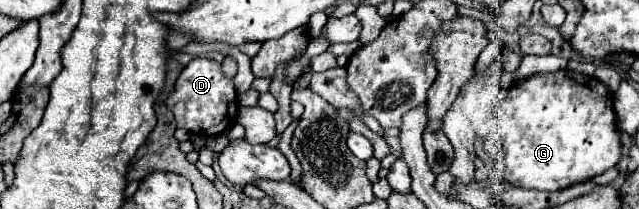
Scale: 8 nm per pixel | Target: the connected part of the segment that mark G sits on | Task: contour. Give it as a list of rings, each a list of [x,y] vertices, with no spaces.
[[[570,69],[516,81],[494,115],[506,157],[506,167],[500,175],[512,187],[560,191],[604,173],[618,165],[622,157],[610,89],[598,79]]]

